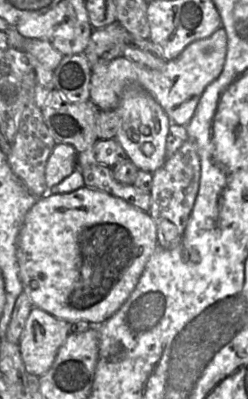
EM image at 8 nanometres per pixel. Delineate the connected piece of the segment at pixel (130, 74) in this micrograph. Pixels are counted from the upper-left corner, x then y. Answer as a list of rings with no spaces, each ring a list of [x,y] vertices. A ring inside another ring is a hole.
[[[223,27],[211,36],[189,44],[181,54],[161,69],[150,69],[124,56],[92,68],[90,100],[100,110],[114,109],[124,89],[135,85],[148,92],[163,108],[171,123],[186,126],[194,115],[206,87],[221,74],[227,53],[227,34]]]

